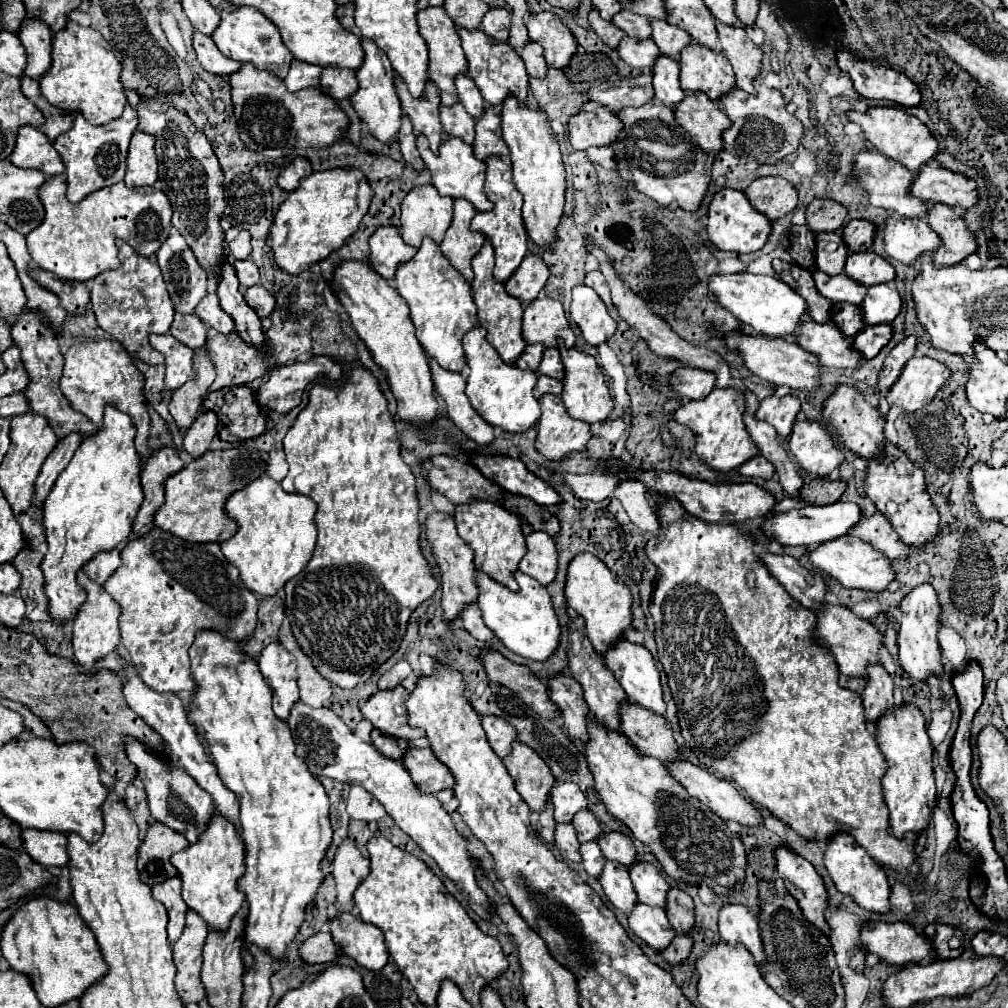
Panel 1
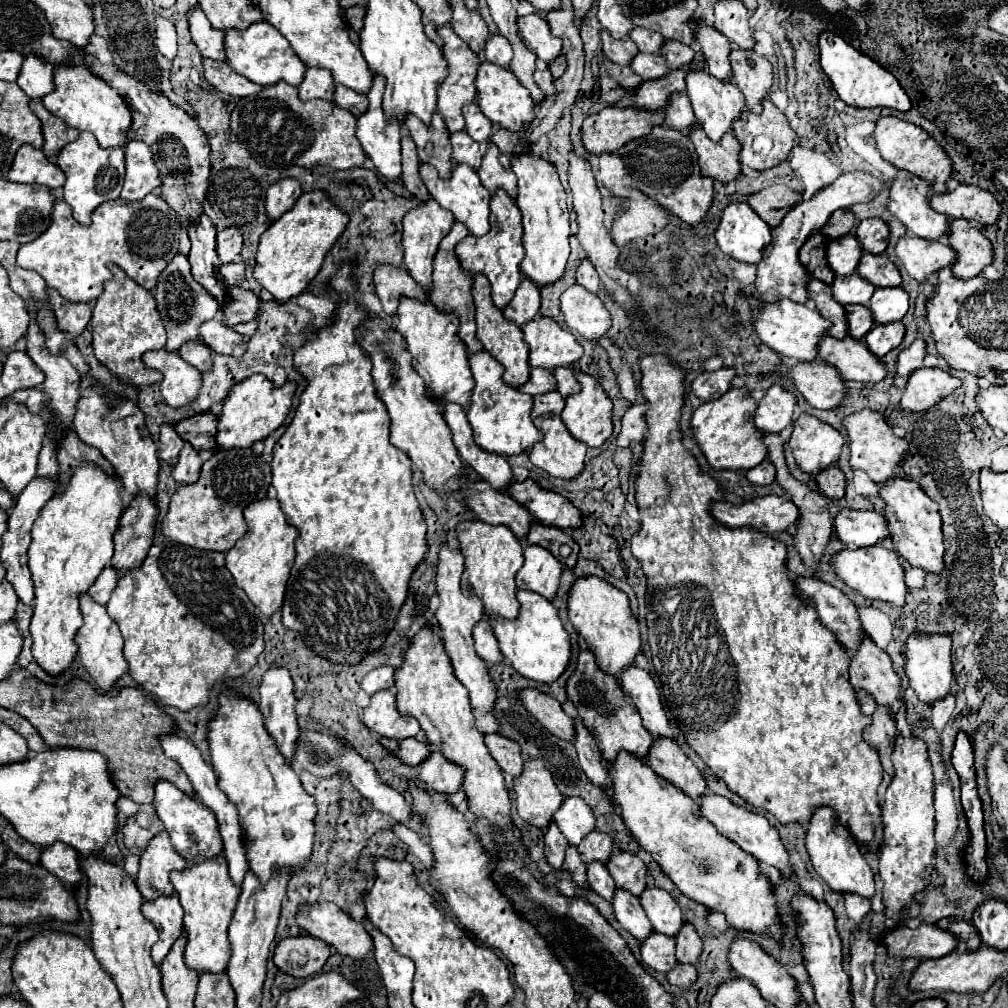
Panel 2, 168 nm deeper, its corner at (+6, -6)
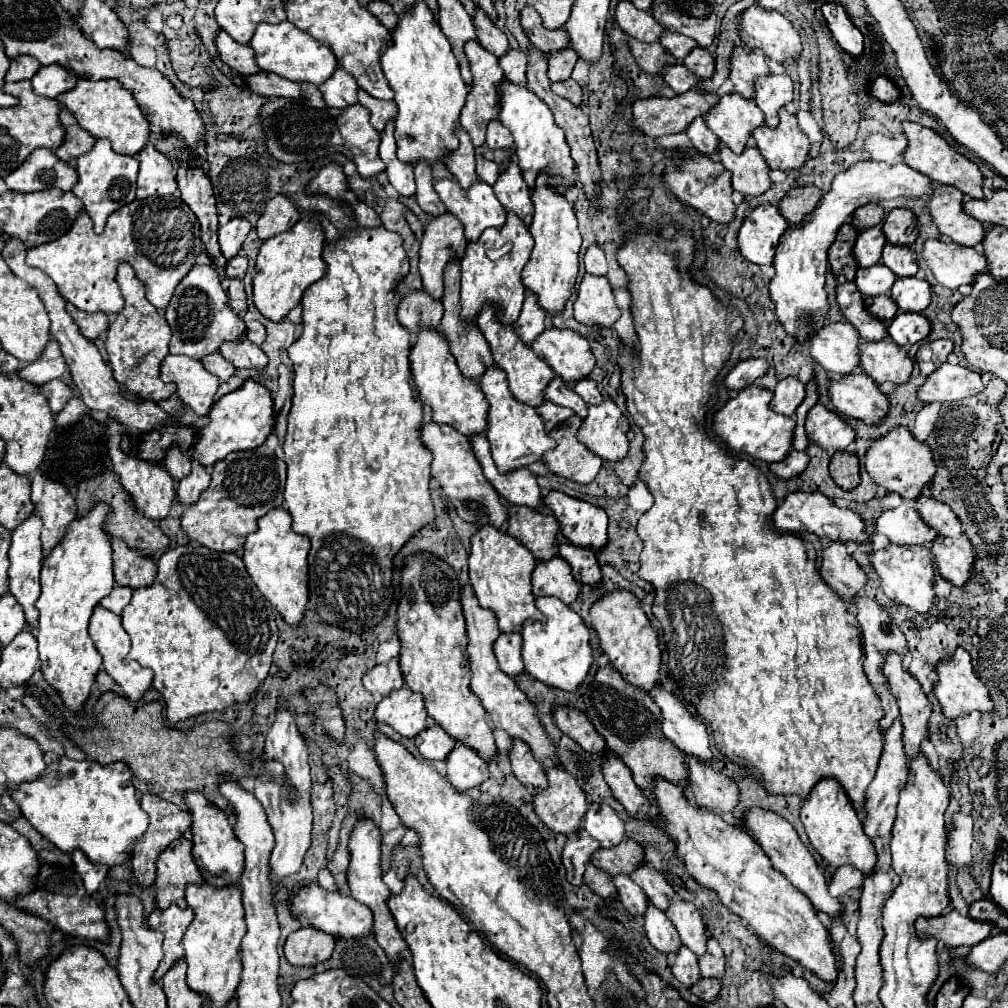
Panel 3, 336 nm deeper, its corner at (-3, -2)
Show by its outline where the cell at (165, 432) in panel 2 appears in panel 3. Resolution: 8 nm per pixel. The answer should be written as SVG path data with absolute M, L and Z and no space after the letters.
M173 446L173 450L169 450L169 454L165 454L163 462L165 462L165 468L169 470L169 474L175 480L181 480L181 478L185 478L191 472L189 456L183 454L181 450L177 450L177 446Z

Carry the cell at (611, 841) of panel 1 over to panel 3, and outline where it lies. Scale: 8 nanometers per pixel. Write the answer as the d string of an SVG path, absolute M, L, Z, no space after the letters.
M643 862L629 878L647 894L647 898L659 910L665 910L669 906L669 900L675 896L675 890L665 880L665 876L659 870L651 868L647 862Z

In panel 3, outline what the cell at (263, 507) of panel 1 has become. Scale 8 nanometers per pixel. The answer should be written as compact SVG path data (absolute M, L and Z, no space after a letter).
M273 508L259 520L259 530L247 536L243 548L243 562L259 592L279 610L287 624L299 624L309 600L307 588L307 554L309 538L291 530L291 514L285 508Z

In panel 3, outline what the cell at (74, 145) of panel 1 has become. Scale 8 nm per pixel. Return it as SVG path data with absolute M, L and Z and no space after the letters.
M97 138L93 144L93 150L77 158L77 186L73 186L73 194L81 198L85 212L91 216L95 224L95 232L101 234L105 228L105 220L111 212L119 210L121 206L135 200L135 180L137 180L137 158L135 156L121 156L111 150L111 144L107 138Z

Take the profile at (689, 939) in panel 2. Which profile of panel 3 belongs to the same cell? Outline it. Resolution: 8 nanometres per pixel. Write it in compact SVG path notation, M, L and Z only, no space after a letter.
M709 936L707 952L699 958L699 968L703 978L721 978L725 972L725 954L715 938Z

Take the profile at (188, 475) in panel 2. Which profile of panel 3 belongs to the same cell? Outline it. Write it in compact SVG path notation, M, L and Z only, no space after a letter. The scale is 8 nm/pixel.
M193 462L191 474L185 476L183 480L179 480L179 486L177 486L177 494L179 494L181 502L185 506L189 506L191 502L195 502L199 498L199 494L205 488L209 488L209 482L211 482L211 474L207 472L207 468L201 466L199 462Z

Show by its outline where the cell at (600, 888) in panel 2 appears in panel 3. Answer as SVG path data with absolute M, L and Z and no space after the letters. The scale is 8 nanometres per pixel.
M625 874L611 876L611 880L613 880L613 886L617 888L617 898L625 906L625 910L633 916L641 916L647 906L647 896L643 894L643 890L637 884L633 884L631 878Z

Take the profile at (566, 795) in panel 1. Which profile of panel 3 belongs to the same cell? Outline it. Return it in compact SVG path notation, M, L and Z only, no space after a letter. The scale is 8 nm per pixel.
M591 802L581 826L603 846L611 848L625 840L625 824L607 804Z

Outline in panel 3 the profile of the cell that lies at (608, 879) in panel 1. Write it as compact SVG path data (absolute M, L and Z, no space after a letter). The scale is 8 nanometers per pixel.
M651 902L647 904L647 910L643 914L643 926L645 926L649 942L653 942L653 946L659 952L671 954L681 946L679 934L675 926L671 924L671 920L665 916L663 910L657 910Z

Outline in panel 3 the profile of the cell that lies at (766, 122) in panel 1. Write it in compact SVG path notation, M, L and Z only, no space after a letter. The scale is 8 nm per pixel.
M779 110L781 122L771 128L767 124L753 130L753 138L769 168L773 170L793 170L803 166L809 154L809 140L797 124L797 118L787 110Z

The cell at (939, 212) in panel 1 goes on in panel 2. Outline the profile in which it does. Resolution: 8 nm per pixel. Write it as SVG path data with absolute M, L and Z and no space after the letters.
M968 220L950 222L948 242L958 252L956 266L952 266L952 272L958 278L980 276L982 270L992 264L992 242L982 234L978 226L970 224Z

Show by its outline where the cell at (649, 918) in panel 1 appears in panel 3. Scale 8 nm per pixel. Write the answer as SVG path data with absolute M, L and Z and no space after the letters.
M681 946L681 950L677 950L677 954L671 954L673 962L671 962L671 972L673 976L683 982L687 988L691 984L695 984L699 980L699 966L697 966L697 956L687 948Z

